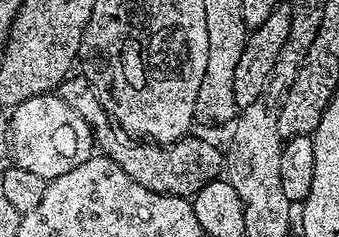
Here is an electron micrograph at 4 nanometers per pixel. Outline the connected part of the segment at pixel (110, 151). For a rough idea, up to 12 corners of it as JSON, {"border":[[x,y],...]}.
{"border":[[80,72],[56,95],[97,151],[148,190],[192,198],[223,175],[223,149],[187,134],[135,142]]}

